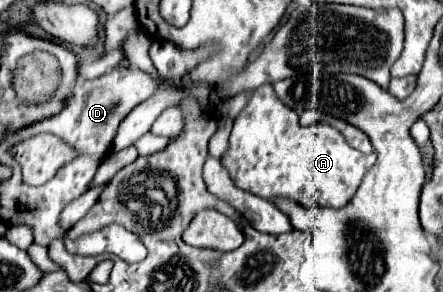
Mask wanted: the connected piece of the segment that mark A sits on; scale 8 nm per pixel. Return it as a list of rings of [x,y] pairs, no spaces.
[[[263,85],[251,93],[247,107],[237,115],[229,135],[229,149],[223,155],[221,163],[223,167],[227,167],[233,183],[239,189],[251,191],[263,199],[285,195],[289,199],[295,199],[303,207],[317,207],[317,205],[343,207],[353,199],[365,173],[373,167],[375,153],[363,155],[361,151],[353,149],[345,141],[345,137],[329,123],[315,123],[311,127],[303,127],[299,123],[299,115],[277,99],[277,95],[273,93],[273,87]]]

